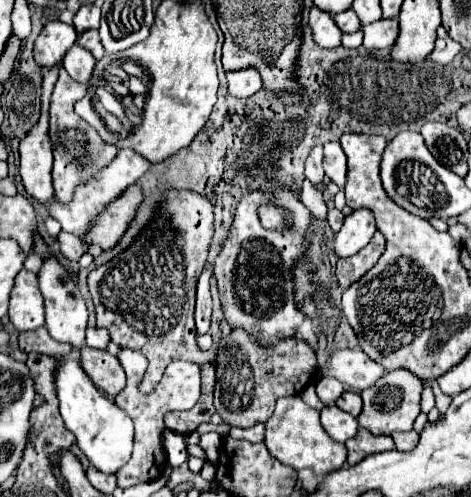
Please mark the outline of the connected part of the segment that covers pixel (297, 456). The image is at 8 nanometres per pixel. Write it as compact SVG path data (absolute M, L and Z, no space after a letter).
M282 397L276 403L276 411L266 421L266 439L264 439L270 455L282 465L288 465L296 471L312 469L318 477L324 477L336 469L340 469L346 461L344 443L336 443L328 437L328 433L320 425L320 413L308 407L300 397Z

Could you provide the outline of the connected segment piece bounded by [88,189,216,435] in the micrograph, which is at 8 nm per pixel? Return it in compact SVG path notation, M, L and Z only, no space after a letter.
M168 189L162 193L158 213L154 215L152 223L146 225L124 251L88 275L88 287L96 307L98 327L106 327L118 347L140 351L148 359L148 369L138 385L142 393L152 393L156 383L162 379L164 367L172 361L184 359L200 365L200 401L188 411L170 411L164 417L166 427L182 435L196 431L200 423L208 423L210 415L216 411L212 405L216 381L216 349L202 351L194 335L196 283L206 263L212 235L212 203L194 191Z

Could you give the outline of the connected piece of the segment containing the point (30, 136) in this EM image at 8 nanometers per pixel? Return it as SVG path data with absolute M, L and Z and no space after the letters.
M56 65L44 73L40 119L34 125L34 129L30 129L30 133L26 133L26 137L20 141L20 147L18 147L18 151L20 151L20 177L22 177L22 183L26 187L26 193L30 197L42 201L42 203L46 203L48 199L54 197L54 189L52 189L52 145L48 139L48 103L50 103L52 89L58 81L58 71L60 71L60 65Z

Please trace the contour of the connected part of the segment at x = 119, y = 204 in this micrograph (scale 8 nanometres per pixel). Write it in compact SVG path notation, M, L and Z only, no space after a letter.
M136 185L126 189L126 193L118 197L118 201L112 201L112 205L106 205L106 209L102 209L104 213L102 217L98 217L98 225L90 229L90 237L86 237L86 243L100 245L102 249L110 249L112 245L116 245L116 241L122 237L128 223L132 221L140 201L142 193Z

